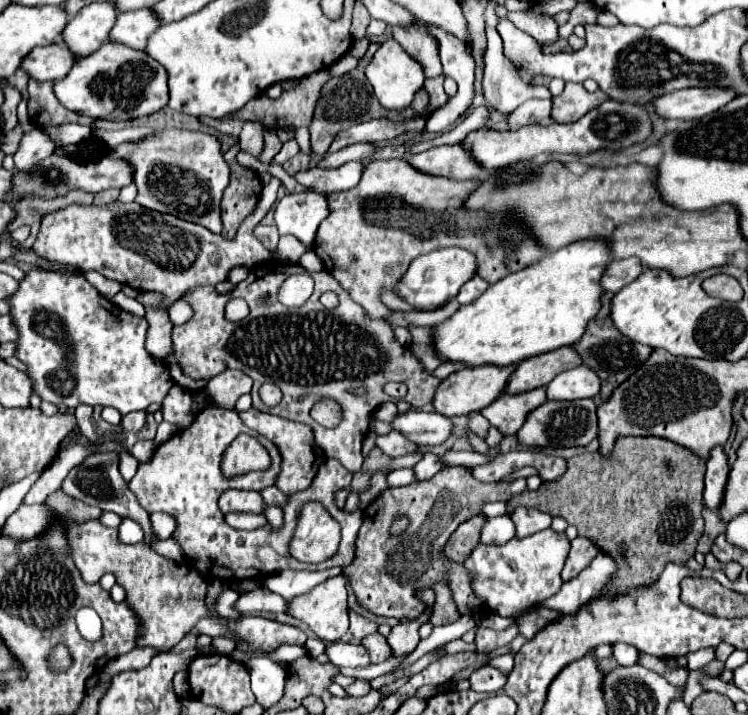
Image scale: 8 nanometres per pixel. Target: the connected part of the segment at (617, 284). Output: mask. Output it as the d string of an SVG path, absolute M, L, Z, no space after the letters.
M629 257L629 259L613 259L611 265L607 267L601 283L607 291L617 293L619 289L623 289L625 285L633 283L643 271L643 265L637 257Z

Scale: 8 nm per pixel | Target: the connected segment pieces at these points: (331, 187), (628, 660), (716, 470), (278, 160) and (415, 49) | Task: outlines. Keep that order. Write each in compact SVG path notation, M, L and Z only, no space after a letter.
M349 161L337 169L305 169L295 175L295 179L319 193L333 193L341 189L351 189L359 183L365 169L363 161Z
M615 643L615 645L611 645L611 649L613 649L613 657L617 659L619 665L633 665L633 663L637 663L639 653L637 653L637 649L633 645Z
M715 447L711 451L711 459L707 461L707 473L705 473L705 507L717 511L723 501L725 485L727 485L727 475L729 475L729 465L727 465L727 455L723 453L723 447Z
M291 139L284 143L280 152L273 158L272 163L283 165L287 160L290 160L299 152L299 146L295 139Z
M397 27L393 29L393 37L417 63L421 63L427 79L435 79L443 73L437 43L433 43L433 39L421 35L421 31L397 31Z

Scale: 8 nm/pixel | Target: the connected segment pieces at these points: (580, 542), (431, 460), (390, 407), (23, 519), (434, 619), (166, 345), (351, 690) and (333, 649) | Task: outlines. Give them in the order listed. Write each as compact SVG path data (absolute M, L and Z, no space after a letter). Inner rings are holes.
M575 537L571 541L571 551L569 551L569 557L565 561L565 567L561 571L561 579L563 581L571 581L573 577L577 577L597 555L597 545L591 543L589 539L585 537Z
M425 453L423 459L413 467L417 479L431 479L433 475L437 475L445 465L441 463L441 457L435 453Z
M387 402L382 404L376 413L376 416L379 420L387 423L391 423L393 419L397 416L398 409L395 404L391 404L392 402ZM396 411L396 413L394 412Z
M21 505L5 523L3 535L13 535L17 541L31 539L33 535L39 535L43 527L49 527L55 517L45 505Z
M438 582L434 586L436 594L435 609L433 609L433 615L431 615L431 623L433 625L449 625L449 623L455 623L461 615L455 607L455 601L453 601L453 595L451 595L451 589L449 585L444 582Z
M147 311L145 315L149 329L147 329L147 341L145 349L157 359L165 361L169 355L173 355L173 341L171 341L171 321L165 311Z
M357 679L357 681L353 681L353 683L351 683L351 685L345 689L345 693L347 693L347 695L351 695L351 697L367 695L367 693L369 693L369 683L367 683L367 681Z
M329 643L327 651L329 661L337 667L367 667L371 665L369 653L361 645L345 645L345 643Z

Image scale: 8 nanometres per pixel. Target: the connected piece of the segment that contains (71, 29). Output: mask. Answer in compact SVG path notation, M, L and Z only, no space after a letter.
M113 1L91 3L85 11L79 11L65 27L63 39L75 51L75 55L85 57L93 49L109 41L109 31L117 21L117 7Z

